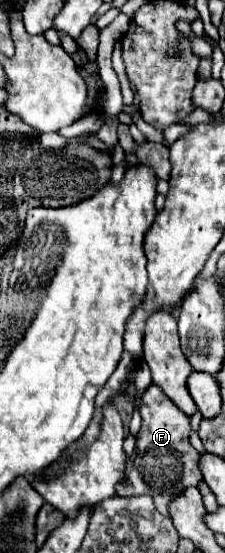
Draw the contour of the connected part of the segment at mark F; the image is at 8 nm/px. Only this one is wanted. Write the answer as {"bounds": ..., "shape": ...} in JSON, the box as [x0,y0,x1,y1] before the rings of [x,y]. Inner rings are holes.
{"bounds":[117,385,203,517],"shape":[[[149,385],[143,393],[143,405],[141,405],[141,431],[137,433],[137,445],[135,453],[127,461],[127,479],[125,487],[117,491],[121,497],[133,497],[133,495],[149,495],[155,501],[155,507],[161,515],[169,517],[169,503],[177,499],[187,487],[197,487],[199,481],[203,481],[203,473],[199,467],[201,453],[193,449],[189,443],[191,423],[189,417],[179,411],[173,401],[167,399],[167,395],[157,387]]]}

